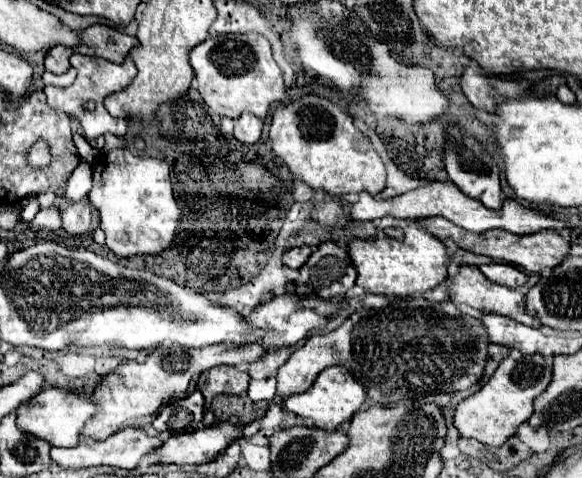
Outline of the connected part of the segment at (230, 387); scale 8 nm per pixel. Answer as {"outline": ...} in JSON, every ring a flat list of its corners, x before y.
{"outline":[[231,365,213,367,197,379,197,389,205,397,205,411,209,409,215,395,243,395,249,385,249,375]]}

